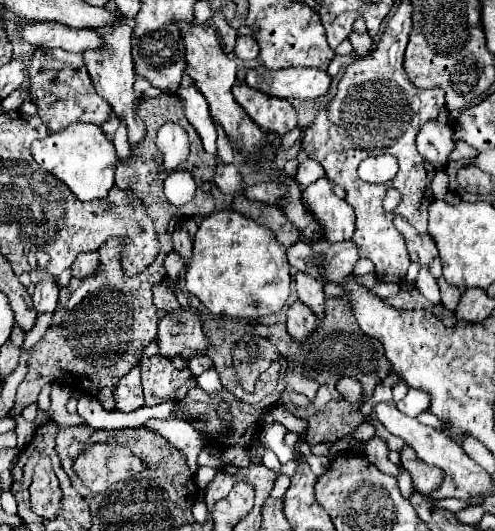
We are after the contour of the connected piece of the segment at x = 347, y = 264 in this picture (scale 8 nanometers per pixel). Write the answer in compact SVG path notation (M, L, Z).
M352 239L340 243L322 241L318 245L298 241L286 249L286 255L294 269L312 277L328 275L326 281L334 283L340 283L346 275L350 275L354 263L358 261L358 249Z

